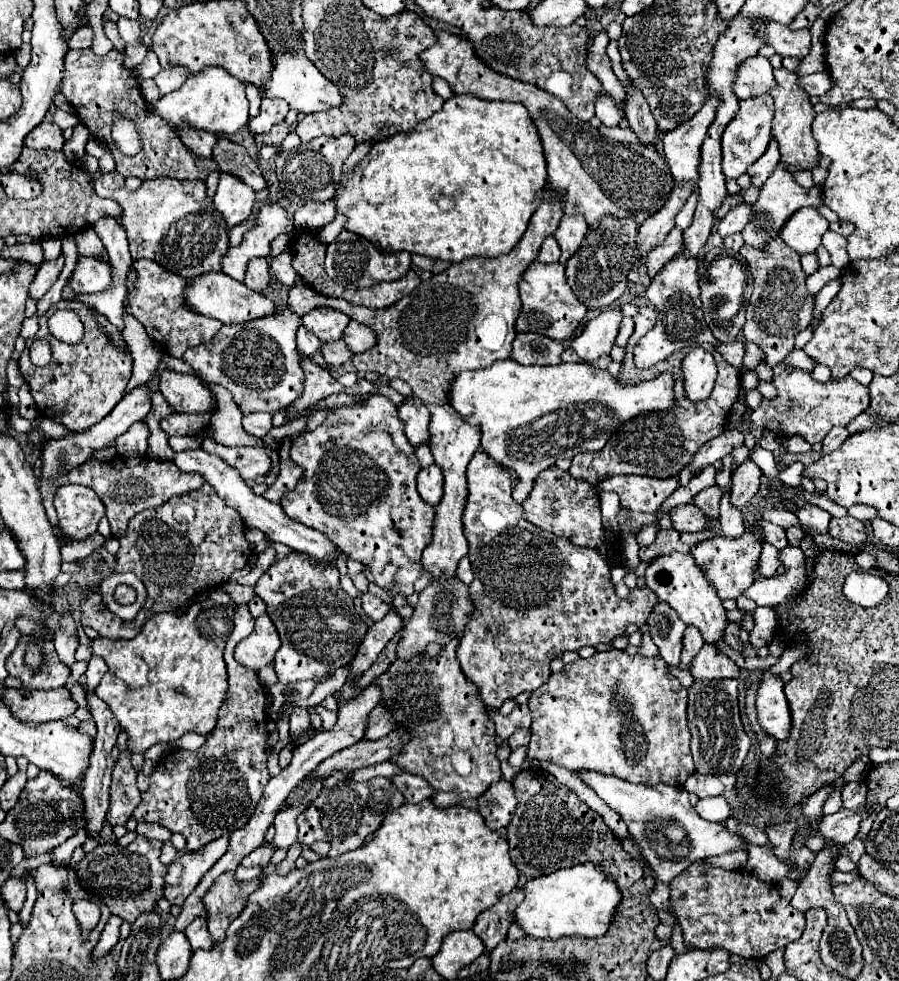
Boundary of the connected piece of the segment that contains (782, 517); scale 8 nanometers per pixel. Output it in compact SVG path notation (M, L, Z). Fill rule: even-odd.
M764 509L764 511L760 511L760 515L764 515L764 519L766 521L772 521L772 523L776 523L776 525L780 525L780 527L784 527L784 529L788 529L788 527L800 527L800 523L798 523L798 517L796 517L796 513L790 513L790 511L774 511L774 509Z

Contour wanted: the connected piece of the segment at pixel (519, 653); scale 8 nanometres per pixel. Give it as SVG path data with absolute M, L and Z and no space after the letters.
M482 449L474 453L468 465L468 503L464 509L464 535L470 543L470 561L474 581L470 583L470 597L476 611L458 645L458 661L466 679L478 687L480 699L486 707L498 709L506 699L522 691L542 687L550 677L550 663L562 657L564 651L580 651L584 645L610 645L616 637L626 633L628 625L642 627L648 613L658 603L654 591L634 589L626 599L614 593L610 579L610 565L602 555L590 547L578 547L562 535L542 531L524 519L522 505L512 499L510 473L500 463L494 463Z

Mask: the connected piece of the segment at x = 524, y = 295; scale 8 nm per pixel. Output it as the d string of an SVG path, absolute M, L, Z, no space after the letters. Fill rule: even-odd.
M534 261L526 271L524 277L518 283L522 309L520 317L516 319L516 331L520 333L542 333L550 339L564 341L570 339L572 331L580 325L580 321L586 315L586 305L580 303L574 293L570 291L566 277L564 277L564 265L562 263L548 263L542 265Z

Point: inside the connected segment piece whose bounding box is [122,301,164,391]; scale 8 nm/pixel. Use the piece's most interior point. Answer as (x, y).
(146, 354)

